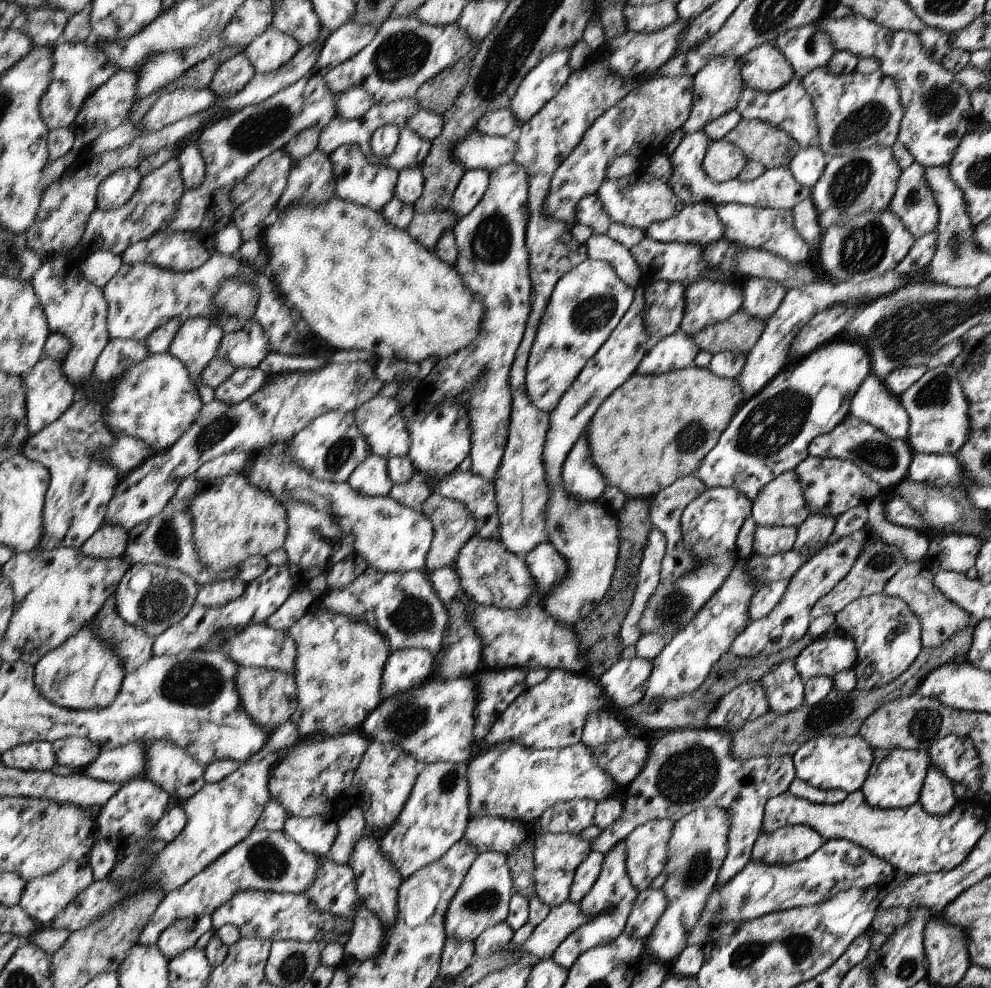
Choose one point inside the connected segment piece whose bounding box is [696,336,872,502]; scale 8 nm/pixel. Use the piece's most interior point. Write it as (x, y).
(771, 433)

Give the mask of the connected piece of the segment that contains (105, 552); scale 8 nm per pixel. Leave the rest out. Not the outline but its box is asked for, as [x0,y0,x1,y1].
[80,522,128,559]

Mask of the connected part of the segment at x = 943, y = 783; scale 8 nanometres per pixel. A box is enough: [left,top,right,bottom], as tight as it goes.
[919,760,958,815]

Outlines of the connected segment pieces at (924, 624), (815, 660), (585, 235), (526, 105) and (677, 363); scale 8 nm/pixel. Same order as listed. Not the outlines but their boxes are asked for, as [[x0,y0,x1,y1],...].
[[883,559,972,648],[795,624,857,681],[571,222,644,288],[509,49,573,126],[637,330,699,375]]

